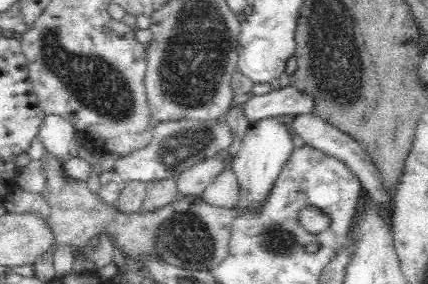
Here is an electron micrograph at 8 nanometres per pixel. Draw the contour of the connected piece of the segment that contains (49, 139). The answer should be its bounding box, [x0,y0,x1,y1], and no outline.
[38,115,77,161]

